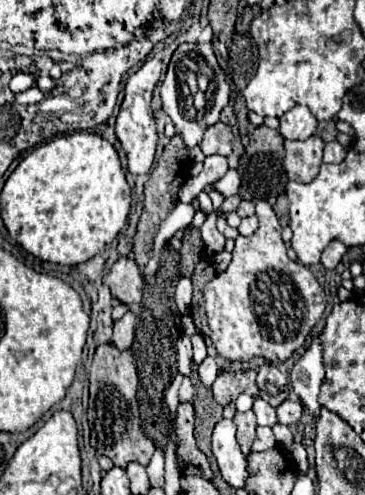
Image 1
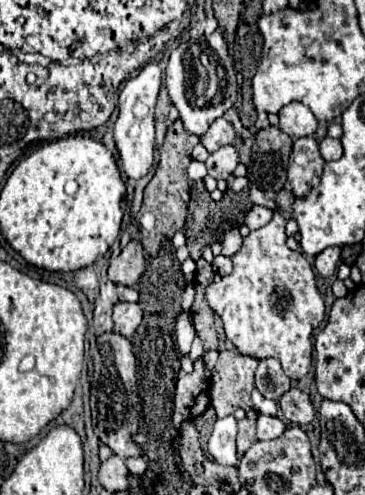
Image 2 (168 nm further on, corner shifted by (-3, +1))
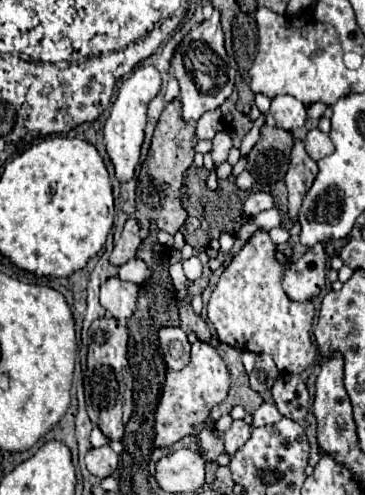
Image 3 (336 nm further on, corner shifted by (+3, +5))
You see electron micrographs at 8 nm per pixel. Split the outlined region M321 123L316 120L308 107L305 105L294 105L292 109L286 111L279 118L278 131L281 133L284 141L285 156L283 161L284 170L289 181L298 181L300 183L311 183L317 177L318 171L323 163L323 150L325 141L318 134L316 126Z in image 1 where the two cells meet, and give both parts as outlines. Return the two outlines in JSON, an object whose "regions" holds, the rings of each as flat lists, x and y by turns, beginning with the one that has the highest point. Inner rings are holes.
{"regions":[[[294,105,279,118,278,131,284,140,303,140,318,133,316,126,321,123,316,120,308,107,305,105]],[[315,133,303,140,285,140,284,170,289,181,311,183,323,163,325,141]]]}

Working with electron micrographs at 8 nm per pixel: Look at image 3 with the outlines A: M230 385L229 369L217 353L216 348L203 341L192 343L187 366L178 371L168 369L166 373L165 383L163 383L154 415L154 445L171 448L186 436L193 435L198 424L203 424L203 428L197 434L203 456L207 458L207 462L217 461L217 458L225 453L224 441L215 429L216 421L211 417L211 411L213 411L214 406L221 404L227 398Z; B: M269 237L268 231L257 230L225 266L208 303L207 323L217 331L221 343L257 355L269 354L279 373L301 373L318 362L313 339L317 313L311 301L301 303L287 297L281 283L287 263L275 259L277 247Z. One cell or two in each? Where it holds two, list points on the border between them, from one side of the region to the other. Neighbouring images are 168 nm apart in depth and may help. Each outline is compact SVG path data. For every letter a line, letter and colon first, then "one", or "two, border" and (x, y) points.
A: one
B: one

